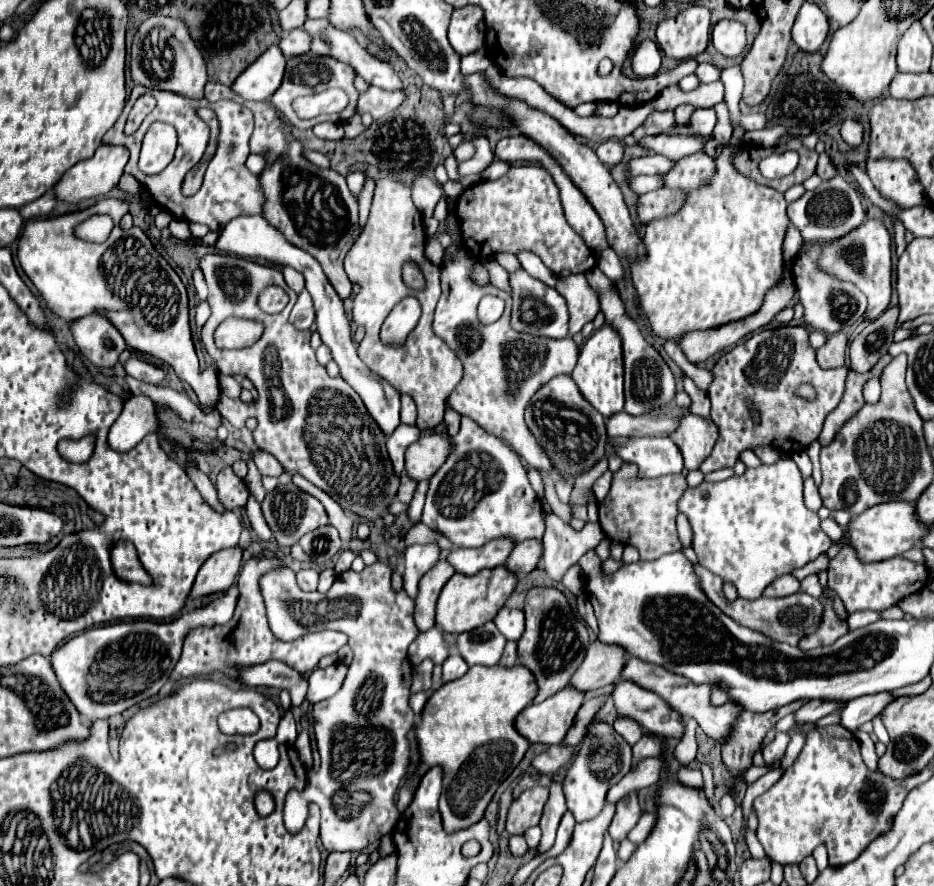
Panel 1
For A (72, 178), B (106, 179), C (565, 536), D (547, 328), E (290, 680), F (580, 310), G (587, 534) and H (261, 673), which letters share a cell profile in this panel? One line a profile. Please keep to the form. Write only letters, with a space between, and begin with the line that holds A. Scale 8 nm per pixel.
A B
C G
D
E H
F

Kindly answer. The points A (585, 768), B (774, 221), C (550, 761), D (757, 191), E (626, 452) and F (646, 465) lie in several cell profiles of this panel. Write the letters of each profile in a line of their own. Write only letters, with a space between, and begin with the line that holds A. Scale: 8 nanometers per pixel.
A
B D
C
E F

